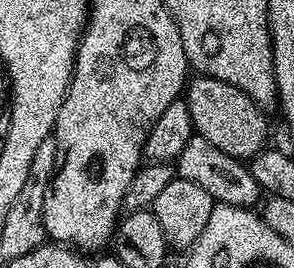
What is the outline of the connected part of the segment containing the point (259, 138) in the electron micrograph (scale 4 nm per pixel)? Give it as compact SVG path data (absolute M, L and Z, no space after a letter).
M196 75L186 85L185 99L192 129L198 136L205 138L205 142L217 146L217 150L247 162L263 151L268 143L264 109L254 104L249 94L237 90L237 86L229 86L229 82L221 82L217 78Z

